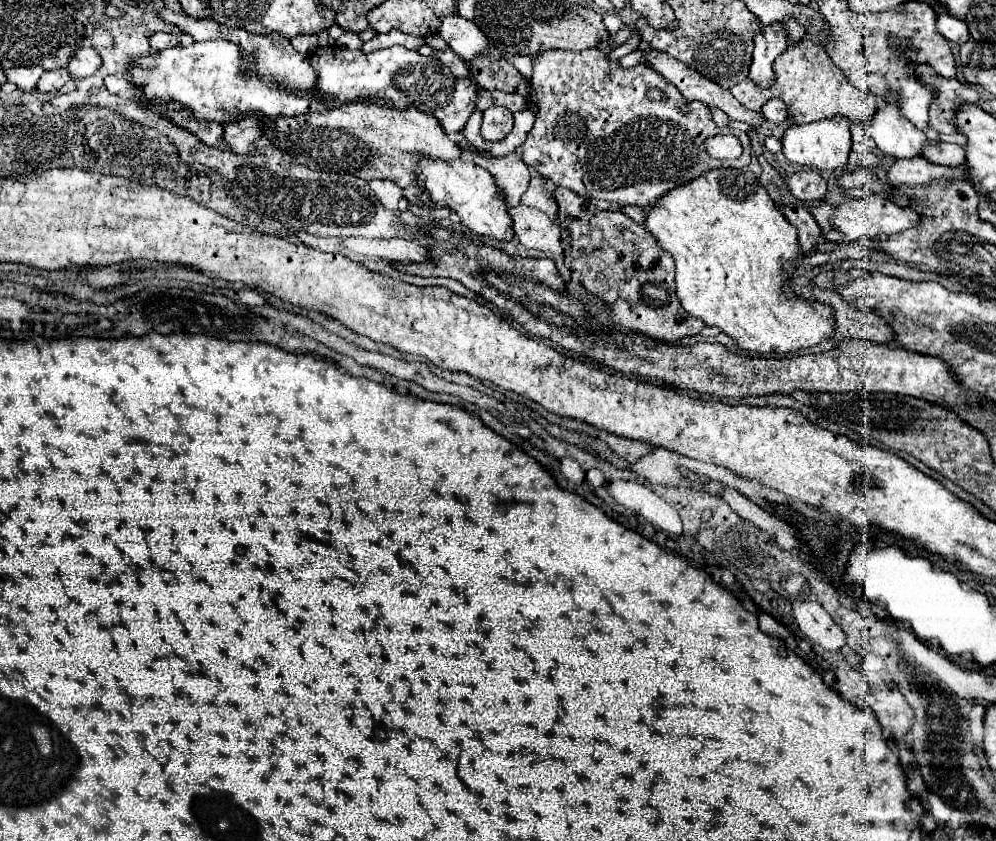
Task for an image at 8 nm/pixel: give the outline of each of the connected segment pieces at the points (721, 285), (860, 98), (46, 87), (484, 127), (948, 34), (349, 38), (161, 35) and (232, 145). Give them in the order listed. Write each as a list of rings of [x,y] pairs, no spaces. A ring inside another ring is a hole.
[[[715,168],[715,170],[709,170],[705,174],[701,174],[697,180],[691,180],[689,184],[683,184],[683,186],[677,186],[673,190],[669,190],[665,196],[661,196],[661,200],[657,200],[657,204],[645,212],[645,230],[655,236],[657,244],[661,250],[669,252],[675,260],[675,270],[677,270],[677,278],[675,278],[675,284],[677,284],[677,298],[681,302],[681,306],[693,316],[693,318],[699,318],[703,320],[707,326],[717,326],[721,328],[727,336],[735,338],[739,348],[743,350],[751,350],[751,352],[791,352],[791,350],[799,350],[799,348],[807,348],[807,346],[815,346],[819,344],[821,340],[825,340],[827,336],[833,334],[833,328],[835,328],[835,320],[833,320],[833,310],[825,304],[819,304],[819,302],[805,302],[801,298],[795,298],[795,296],[785,296],[785,286],[789,284],[783,276],[783,270],[785,266],[791,264],[793,258],[799,256],[799,250],[797,250],[797,228],[793,228],[787,218],[775,208],[773,200],[769,198],[767,190],[757,182],[757,176],[749,170],[737,170],[737,168]]]
[[[803,36],[801,42],[789,44],[785,52],[773,64],[775,82],[769,88],[759,88],[749,79],[739,82],[731,88],[731,94],[749,110],[760,112],[769,98],[781,98],[787,106],[789,118],[795,124],[815,122],[829,116],[845,116],[849,120],[869,120],[877,110],[875,96],[853,88],[843,72],[825,54],[823,46],[813,42],[809,36]]]
[[[65,68],[45,72],[45,76],[41,76],[39,82],[37,82],[37,90],[39,92],[53,92],[53,90],[59,90],[67,80],[71,80],[71,76]]]
[[[493,106],[483,112],[483,122],[481,122],[481,136],[487,142],[499,142],[503,140],[513,128],[513,114],[507,108]]]
[[[935,10],[937,12],[937,32],[949,40],[949,42],[955,42],[955,44],[965,44],[969,40],[969,30],[967,30],[967,24],[963,20],[957,20],[955,16],[951,16],[949,12],[941,12],[941,10]]]
[[[343,32],[337,42],[335,42],[339,48],[345,48],[345,50],[353,50],[353,48],[361,48],[363,46],[363,40],[355,34],[355,32]]]
[[[155,32],[149,38],[149,44],[151,44],[153,50],[165,50],[165,48],[171,48],[171,46],[179,46],[179,38],[173,36],[173,34],[167,34],[167,32]]]
[[[253,116],[225,124],[223,144],[237,154],[247,154],[257,138],[261,138],[261,122]]]

